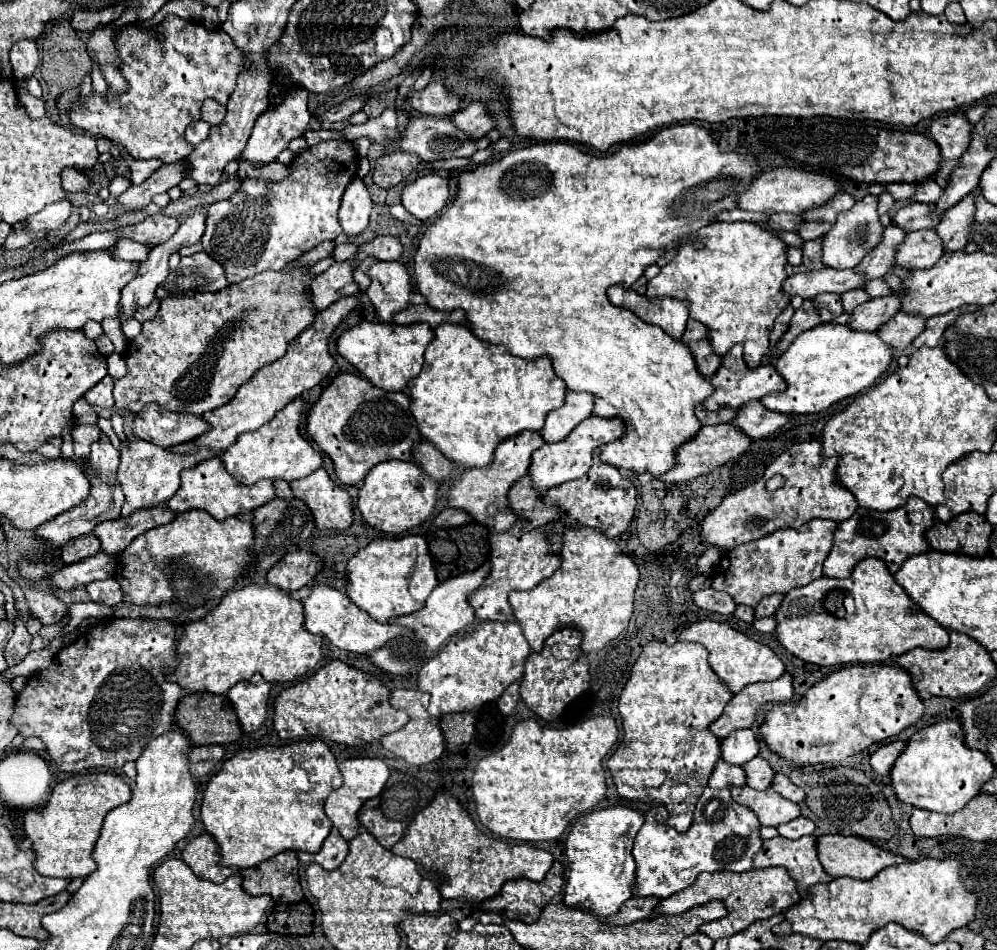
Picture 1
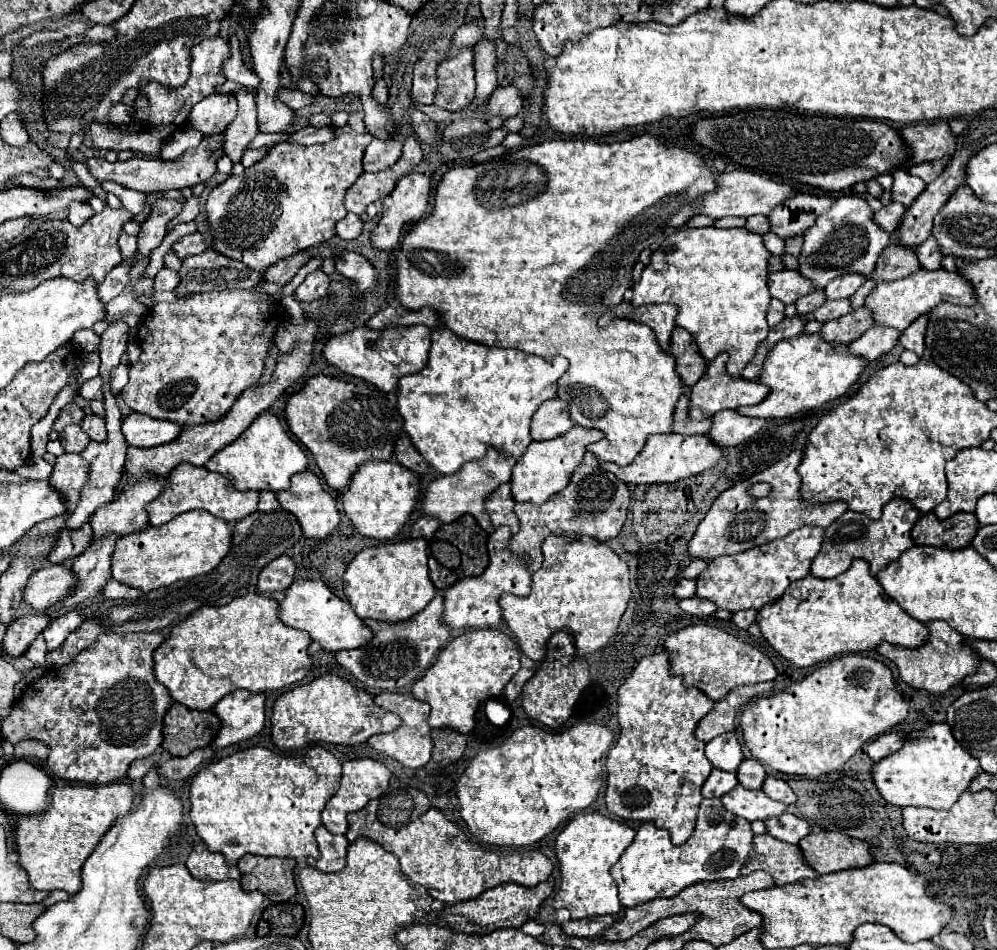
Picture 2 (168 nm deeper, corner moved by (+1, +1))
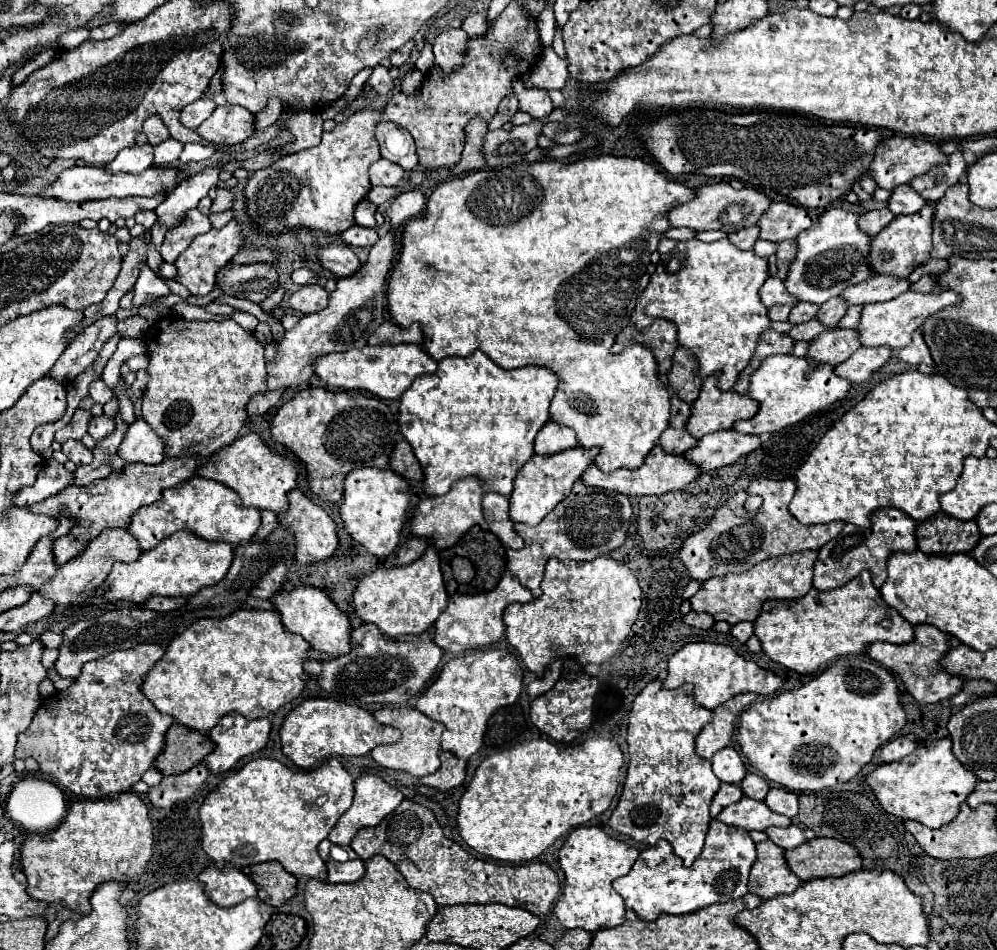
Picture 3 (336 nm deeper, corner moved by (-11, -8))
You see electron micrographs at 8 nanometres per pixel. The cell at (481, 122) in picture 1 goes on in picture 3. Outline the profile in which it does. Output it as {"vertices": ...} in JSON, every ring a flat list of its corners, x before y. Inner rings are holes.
{"vertices":[[520,78,514,81,514,93,520,101,522,111,530,113,534,119,544,119,554,109,552,101,548,97,548,91,544,91,544,89,526,89]]}

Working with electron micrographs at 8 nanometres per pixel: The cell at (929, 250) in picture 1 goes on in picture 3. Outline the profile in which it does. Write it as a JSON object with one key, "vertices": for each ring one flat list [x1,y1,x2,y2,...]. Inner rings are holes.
{"vertices":[[874,275,850,289,844,289,840,297,848,305,868,305,868,303,882,303,898,297,900,293,910,289,908,279,898,279,892,275]]}

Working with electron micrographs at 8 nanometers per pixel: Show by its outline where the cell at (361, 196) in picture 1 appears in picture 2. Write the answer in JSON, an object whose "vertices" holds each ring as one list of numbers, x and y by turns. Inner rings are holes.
{"vertices":[[346,214,342,220,336,224,336,234,344,240,354,240,362,232,362,220,358,214]]}

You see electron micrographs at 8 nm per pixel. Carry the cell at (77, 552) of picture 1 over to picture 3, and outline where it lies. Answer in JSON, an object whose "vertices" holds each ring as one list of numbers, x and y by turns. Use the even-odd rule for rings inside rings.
{"vertices":[[182,457,182,459,164,459,158,465,142,465,142,463,132,463,128,465,122,473,112,473,106,479,94,481,86,486,66,487,60,493,30,505,28,509,32,513,40,513,40,515,48,515,55,519,59,516,74,518,74,526,70,529,68,535,58,537,52,545,52,553,54,553,54,563,56,565,64,565,68,563,72,557,76,557,78,553,82,553,86,549,86,545,90,543,90,539,94,539,106,528,123,528,127,527,130,519,134,514,134,509,140,509,142,505,150,505,154,501,158,501,158,497,162,495,164,489,174,487,178,483,188,481,190,477,194,477,196,465,200,465,198,457]]}

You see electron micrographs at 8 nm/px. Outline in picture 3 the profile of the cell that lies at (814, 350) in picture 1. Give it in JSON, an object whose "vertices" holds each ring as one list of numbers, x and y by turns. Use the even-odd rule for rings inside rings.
{"vertices":[[770,355,762,361,760,369,750,375,748,395,758,401,758,413,748,421,736,421,734,431,746,435,774,433,788,425,794,425,814,411,820,411,838,399,842,399,850,389,850,383,834,377,834,367,812,363,804,357,792,355]]}

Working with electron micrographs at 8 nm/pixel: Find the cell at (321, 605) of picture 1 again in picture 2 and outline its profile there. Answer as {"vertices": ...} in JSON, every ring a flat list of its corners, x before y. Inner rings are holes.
{"vertices":[[296,580,288,590,286,598,280,602,280,620,296,630,306,630,314,642,318,642,326,652,354,650,368,644,372,630,364,624,354,608,330,592,322,580]]}

